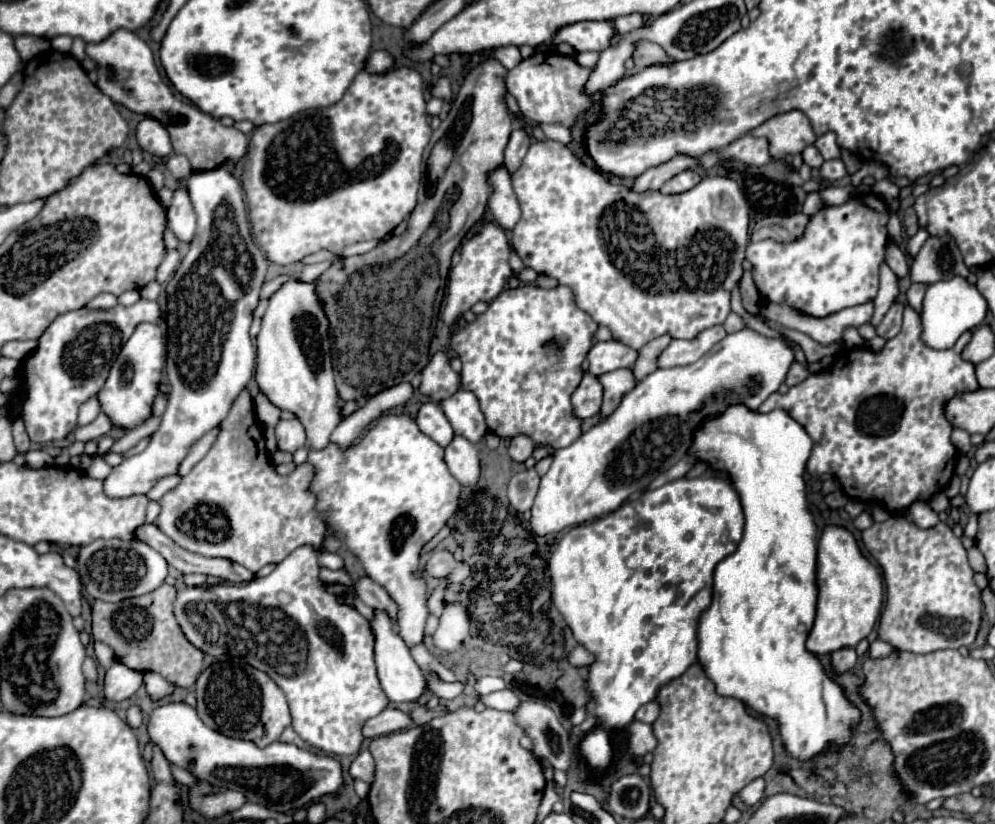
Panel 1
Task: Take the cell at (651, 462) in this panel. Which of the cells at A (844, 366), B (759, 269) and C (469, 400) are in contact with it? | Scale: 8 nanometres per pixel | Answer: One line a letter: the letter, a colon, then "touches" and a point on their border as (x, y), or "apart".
A: touches (766, 398)
B: apart
C: apart

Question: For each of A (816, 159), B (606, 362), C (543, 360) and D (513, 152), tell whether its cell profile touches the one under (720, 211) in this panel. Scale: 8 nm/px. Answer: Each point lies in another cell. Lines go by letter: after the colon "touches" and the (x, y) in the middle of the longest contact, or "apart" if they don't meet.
A: apart
B: touches (625, 344)
C: touches (577, 305)
D: touches (523, 159)

